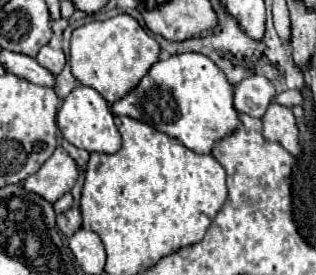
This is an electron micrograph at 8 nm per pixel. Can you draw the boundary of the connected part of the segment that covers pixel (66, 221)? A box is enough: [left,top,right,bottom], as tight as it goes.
[57,206,81,238]

